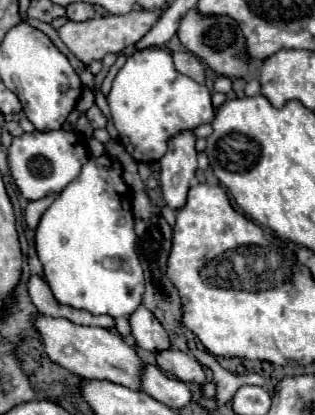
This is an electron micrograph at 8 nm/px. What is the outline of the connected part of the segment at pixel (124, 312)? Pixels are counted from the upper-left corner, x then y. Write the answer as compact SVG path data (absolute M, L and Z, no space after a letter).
M109 154L89 158L79 178L47 208L35 230L37 256L57 302L91 314L109 314L115 318L115 330L127 336L131 332L127 318L139 308L143 296L143 268L135 254L135 238L131 190L123 180L121 162Z

